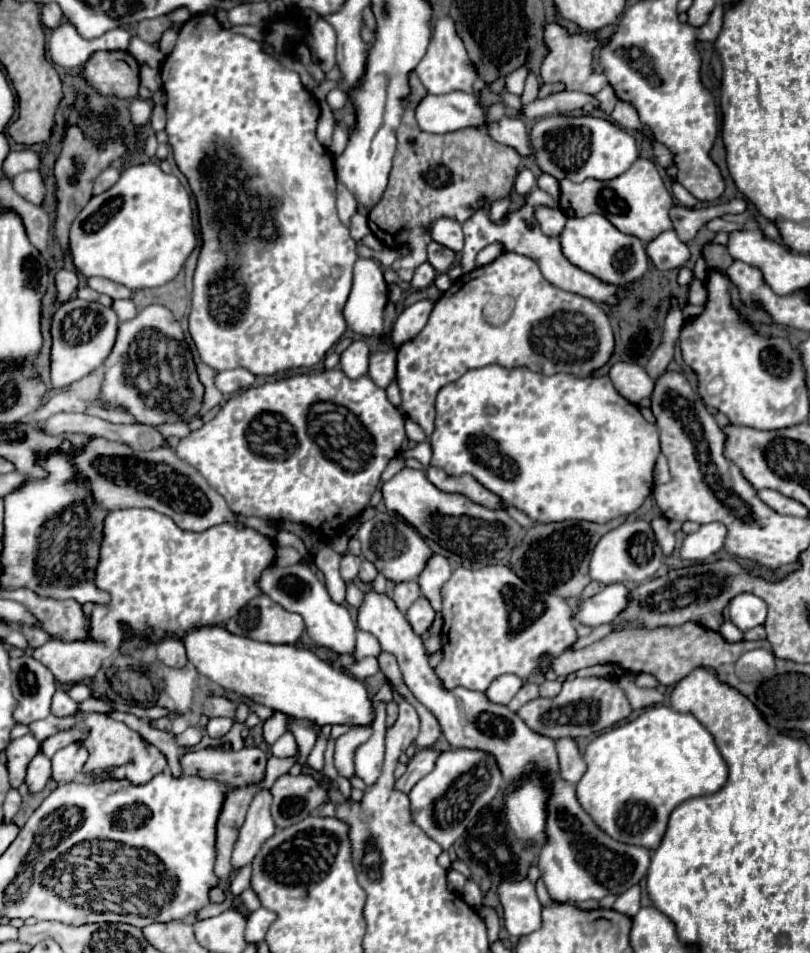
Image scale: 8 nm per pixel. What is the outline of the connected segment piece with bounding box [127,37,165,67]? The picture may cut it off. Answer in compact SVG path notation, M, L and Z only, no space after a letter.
M133 37L133 39L131 39L127 51L129 51L139 63L149 63L151 67L159 67L161 61L165 59L165 55L163 55L157 47L153 47L153 45L141 41L139 37Z

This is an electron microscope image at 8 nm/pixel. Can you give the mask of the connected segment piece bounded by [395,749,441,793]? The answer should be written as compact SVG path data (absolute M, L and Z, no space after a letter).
M423 749L423 751L419 751L419 753L409 761L407 773L405 773L401 779L397 779L395 787L397 787L399 791L403 791L403 793L409 793L419 779L423 779L425 775L429 775L429 773L435 769L435 761L437 761L439 755L441 755L441 751L435 751L435 749Z

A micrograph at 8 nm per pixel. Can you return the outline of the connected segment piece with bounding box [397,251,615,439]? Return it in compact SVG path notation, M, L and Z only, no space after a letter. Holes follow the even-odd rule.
M505 251L493 263L473 269L471 273L459 277L435 303L433 313L423 327L423 331L399 347L397 351L397 383L401 389L403 413L421 425L427 439L431 437L435 425L435 397L441 387L457 381L471 369L481 369L487 365L501 365L505 369L527 367L531 371L543 371L545 375L569 373L575 377L589 377L601 369L613 355L615 341L609 317L591 299L563 291L551 285L539 271L537 263L525 255ZM491 295L509 295L515 299L515 311L511 319L499 327L485 323L483 307Z

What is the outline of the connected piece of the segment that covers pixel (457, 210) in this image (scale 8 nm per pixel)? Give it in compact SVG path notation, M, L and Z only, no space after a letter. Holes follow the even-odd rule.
M409 73L409 87L411 87L411 93L405 97L407 109L405 109L401 125L397 129L397 151L395 151L393 169L391 169L391 175L389 175L385 199L381 199L369 213L371 231L379 239L383 239L383 243L387 247L397 247L397 245L409 245L411 247L411 255L401 257L393 263L393 271L405 283L411 281L415 267L421 265L423 261L427 261L425 247L431 241L429 225L433 223L433 219L451 217L451 219L464 223L470 217L470 209L475 213L485 205L485 201L495 203L495 201L507 197L513 191L517 167L519 167L519 161L521 161L521 155L513 147L507 147L507 145L501 145L501 143L489 139L489 135L485 131L465 129L465 131L449 133L449 135L423 133L419 129L417 121L415 121L415 107L417 107L419 99L425 97L425 89L421 87L417 75L411 75L411 73ZM409 139L415 139L415 145L409 145Z

